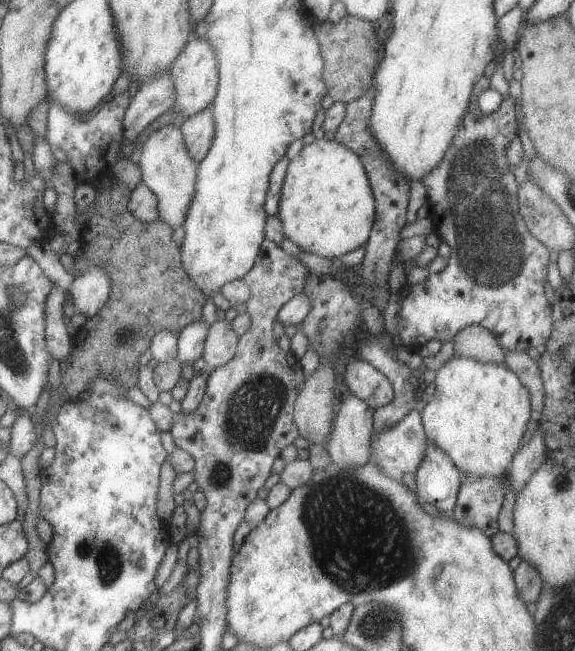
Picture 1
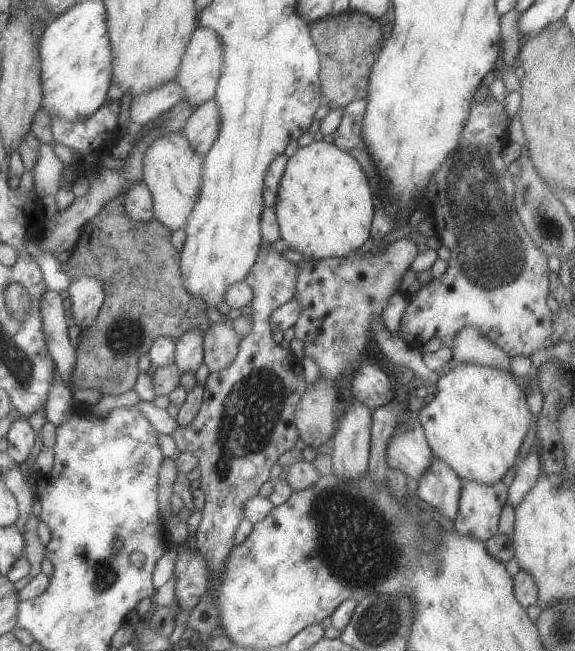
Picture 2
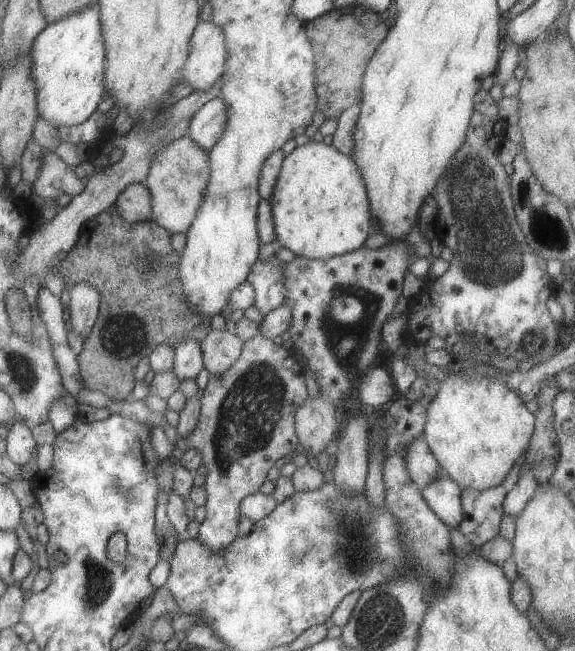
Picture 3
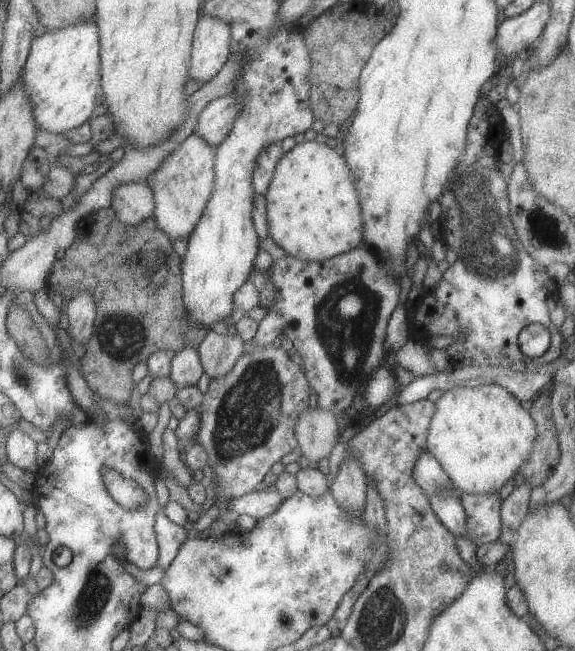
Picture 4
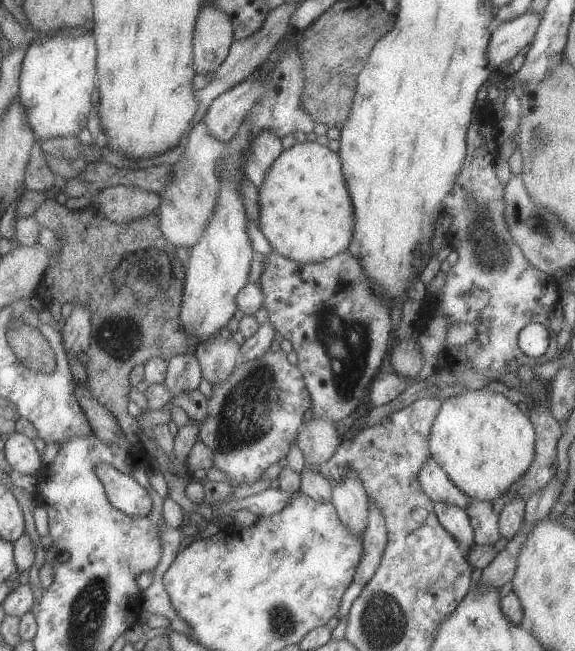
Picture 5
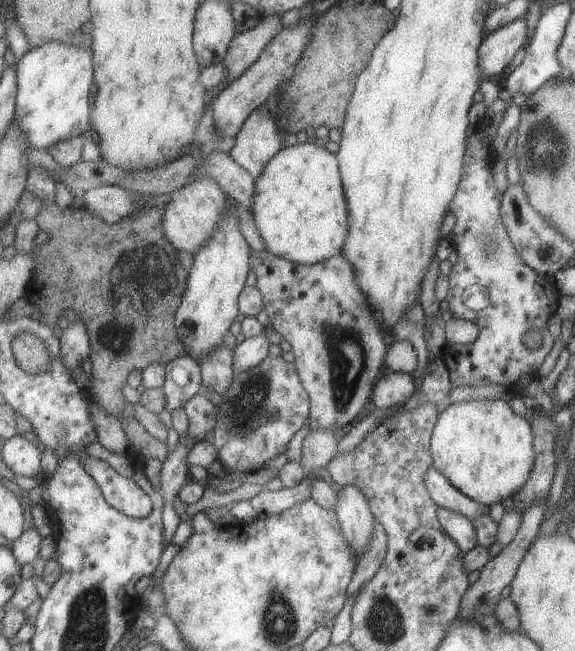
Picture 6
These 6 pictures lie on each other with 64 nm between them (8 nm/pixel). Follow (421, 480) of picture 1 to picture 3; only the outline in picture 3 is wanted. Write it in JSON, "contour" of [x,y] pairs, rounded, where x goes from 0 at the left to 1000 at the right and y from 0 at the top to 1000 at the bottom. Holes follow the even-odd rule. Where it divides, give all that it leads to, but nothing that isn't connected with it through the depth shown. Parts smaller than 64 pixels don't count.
{"contour":[[[763,725],[763,734],[746,740],[730,753],[736,768],[757,788],[757,793],[774,805],[777,811],[797,814],[798,800],[805,799],[805,783],[800,774],[800,750],[770,725]]]}

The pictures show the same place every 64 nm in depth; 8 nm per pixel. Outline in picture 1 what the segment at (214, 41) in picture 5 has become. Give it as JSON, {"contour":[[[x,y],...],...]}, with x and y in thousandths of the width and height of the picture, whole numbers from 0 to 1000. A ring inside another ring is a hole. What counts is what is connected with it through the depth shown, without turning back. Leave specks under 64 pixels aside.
{"contour":[[[334,46],[318,80],[313,80],[311,86],[301,92],[294,111],[301,132],[304,132],[304,160],[301,164],[313,186],[336,178],[339,172],[350,172],[353,166],[369,166],[379,127],[377,86],[357,58],[339,55]]]}

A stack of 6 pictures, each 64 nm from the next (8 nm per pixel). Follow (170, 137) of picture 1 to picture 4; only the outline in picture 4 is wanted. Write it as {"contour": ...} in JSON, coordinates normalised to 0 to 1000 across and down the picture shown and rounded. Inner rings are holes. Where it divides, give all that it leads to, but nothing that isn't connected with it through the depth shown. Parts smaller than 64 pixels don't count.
{"contour":[[[334,203],[304,230],[261,264],[259,289],[266,295],[264,333],[273,350],[294,363],[296,370],[327,369],[370,292],[374,226],[353,218]]]}

